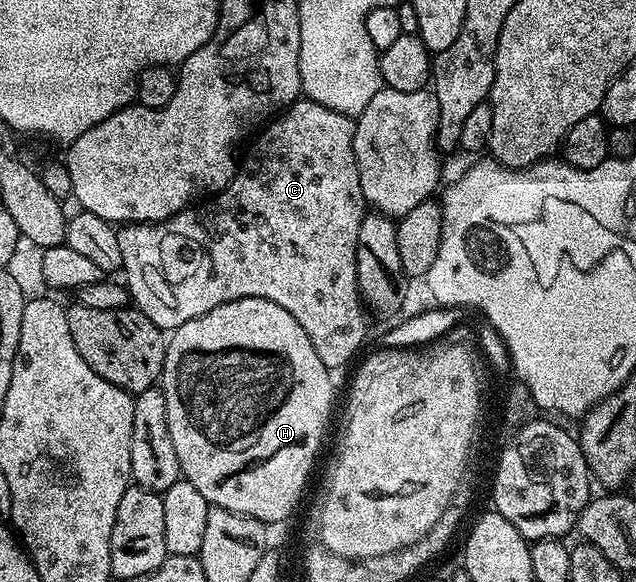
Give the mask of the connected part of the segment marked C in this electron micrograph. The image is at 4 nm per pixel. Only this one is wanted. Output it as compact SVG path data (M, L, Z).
M299 98L281 115L271 119L253 137L249 145L250 153L247 156L245 153L241 157L238 172L224 191L211 195L205 202L195 203L182 212L177 212L175 216L161 220L158 224L128 224L119 227L121 271L126 272L124 283L130 293L133 307L143 312L157 328L173 330L184 326L184 322L192 318L200 318L208 314L208 310L216 310L216 306L224 302L232 302L240 298L264 298L268 302L276 302L276 306L284 306L284 310L288 310L288 314L292 314L292 318L296 318L296 322L304 326L304 334L312 338L312 346L316 346L316 354L320 354L320 362L324 362L326 368L337 370L344 367L357 354L358 347L366 340L367 309L364 307L362 294L358 290L356 246L360 234L360 222L367 203L360 190L360 174L354 153L354 126L355 121L351 117L340 114L336 110L328 110L328 106L320 106L320 102Z

